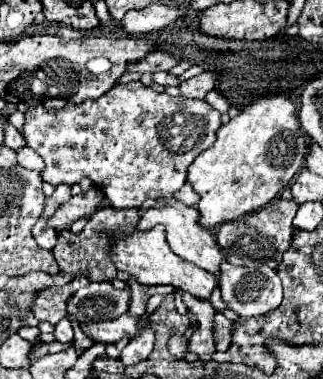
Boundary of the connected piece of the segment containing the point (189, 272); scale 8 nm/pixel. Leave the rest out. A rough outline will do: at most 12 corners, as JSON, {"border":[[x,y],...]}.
{"border":[[134,231],[112,249],[118,271],[208,301],[218,285],[174,255],[166,233]]}

